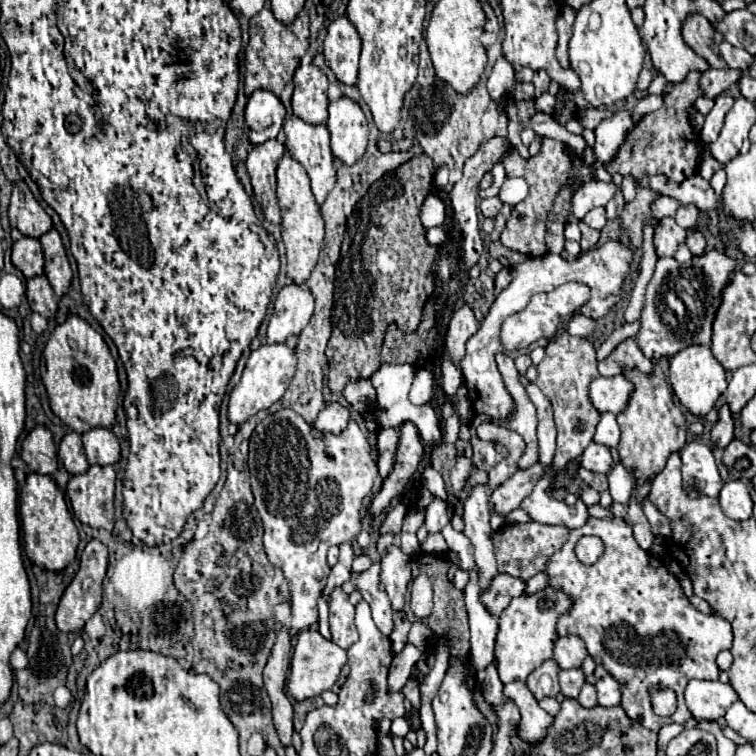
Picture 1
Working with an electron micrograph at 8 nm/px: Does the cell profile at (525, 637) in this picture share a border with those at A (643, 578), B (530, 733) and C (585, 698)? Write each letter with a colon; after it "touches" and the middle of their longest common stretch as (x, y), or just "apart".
A: touches (568, 610)
B: touches (514, 681)
C: apart

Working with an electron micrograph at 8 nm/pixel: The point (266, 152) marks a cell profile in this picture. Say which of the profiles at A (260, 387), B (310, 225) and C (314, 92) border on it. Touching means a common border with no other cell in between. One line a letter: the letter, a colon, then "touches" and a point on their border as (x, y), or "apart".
A: apart
B: touches (276, 188)
C: apart

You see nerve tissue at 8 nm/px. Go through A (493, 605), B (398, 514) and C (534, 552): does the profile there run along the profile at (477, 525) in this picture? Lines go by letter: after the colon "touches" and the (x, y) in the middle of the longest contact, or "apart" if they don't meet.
A: touches (489, 584)
B: apart
C: touches (494, 553)

